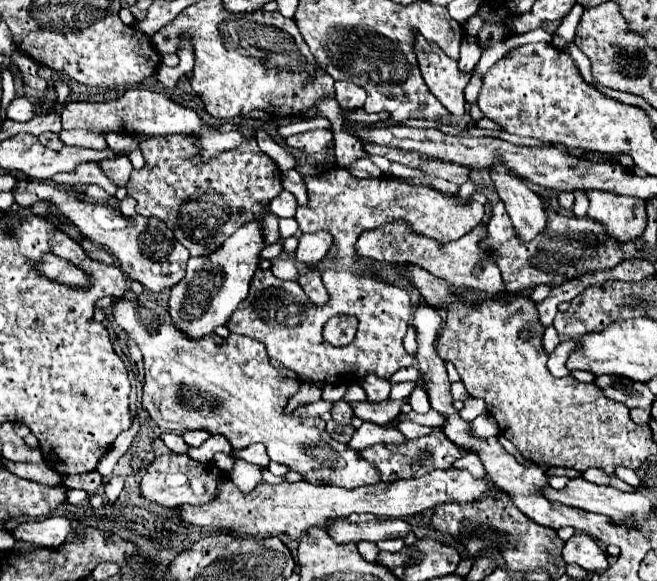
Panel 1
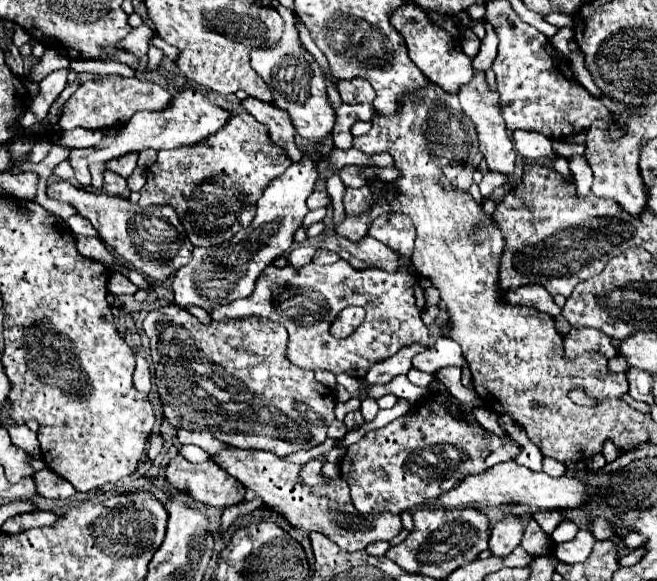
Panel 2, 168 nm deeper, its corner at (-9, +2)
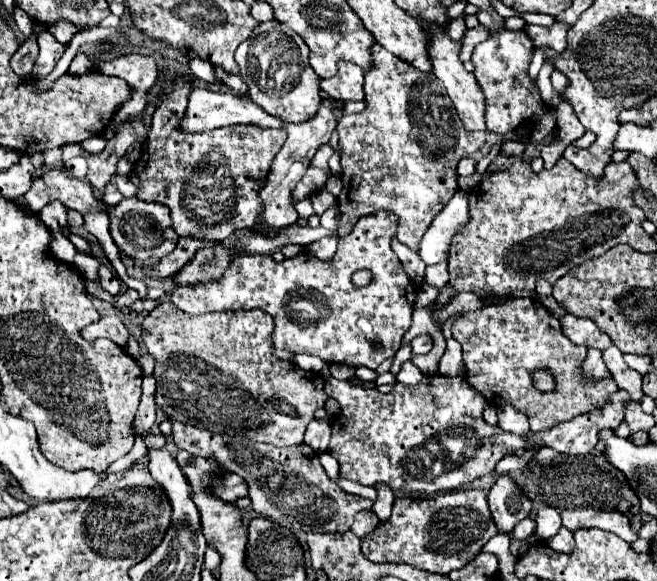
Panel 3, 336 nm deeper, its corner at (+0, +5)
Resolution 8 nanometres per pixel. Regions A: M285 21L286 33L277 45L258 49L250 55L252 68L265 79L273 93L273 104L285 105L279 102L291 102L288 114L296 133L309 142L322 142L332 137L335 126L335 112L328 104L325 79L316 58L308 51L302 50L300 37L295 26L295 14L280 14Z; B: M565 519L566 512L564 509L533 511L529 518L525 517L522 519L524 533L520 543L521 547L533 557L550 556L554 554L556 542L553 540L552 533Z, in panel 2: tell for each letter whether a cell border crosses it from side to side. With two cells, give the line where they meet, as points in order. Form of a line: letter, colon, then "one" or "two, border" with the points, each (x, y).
A: one
B: two, border (531, 514), (540, 527), (551, 535)

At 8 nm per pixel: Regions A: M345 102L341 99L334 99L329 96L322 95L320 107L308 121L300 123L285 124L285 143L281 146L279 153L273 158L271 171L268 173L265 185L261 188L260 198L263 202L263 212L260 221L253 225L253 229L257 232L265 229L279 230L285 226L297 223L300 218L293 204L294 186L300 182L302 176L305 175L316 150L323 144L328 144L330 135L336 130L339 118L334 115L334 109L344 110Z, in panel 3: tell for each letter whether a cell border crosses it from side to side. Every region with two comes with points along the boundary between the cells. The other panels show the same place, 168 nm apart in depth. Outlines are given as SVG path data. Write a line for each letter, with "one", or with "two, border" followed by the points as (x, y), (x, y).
A: one

